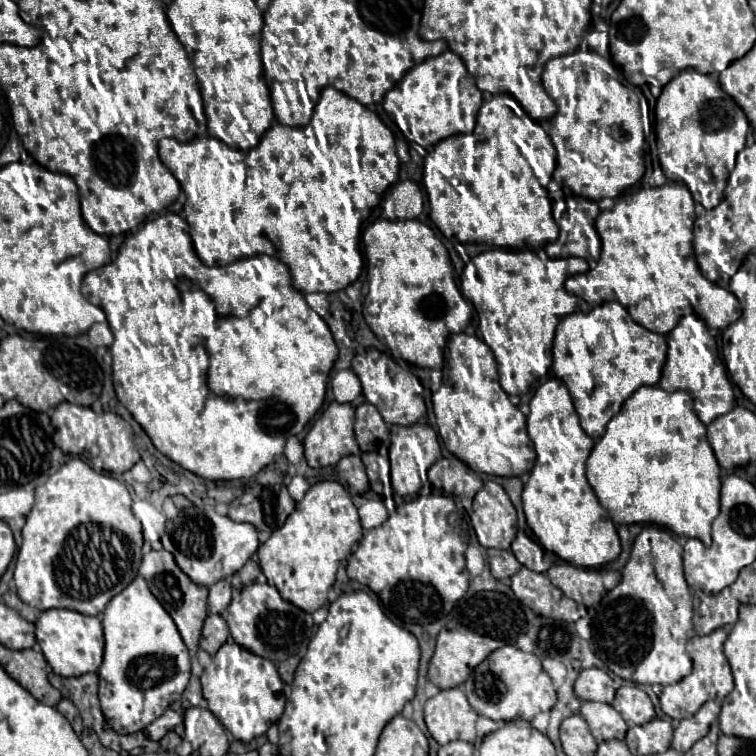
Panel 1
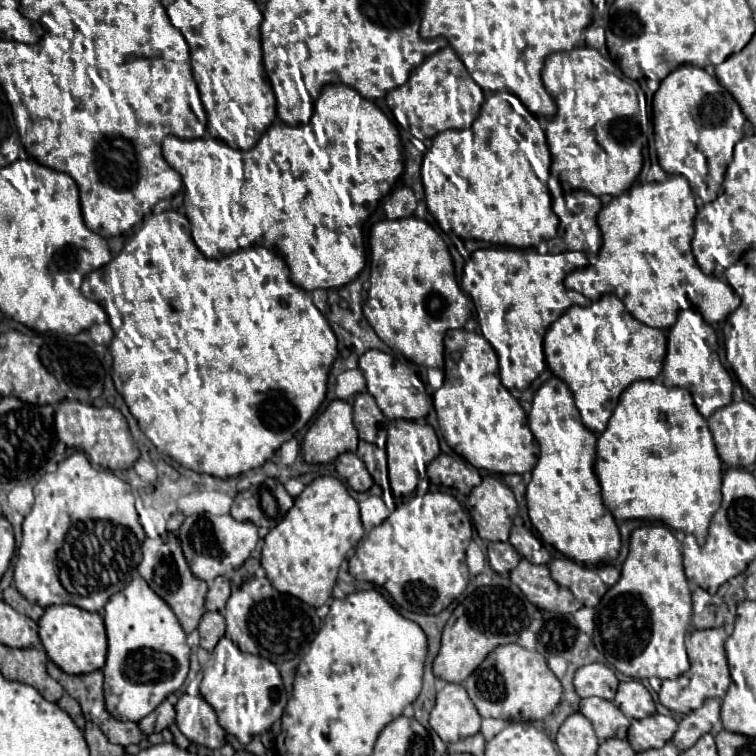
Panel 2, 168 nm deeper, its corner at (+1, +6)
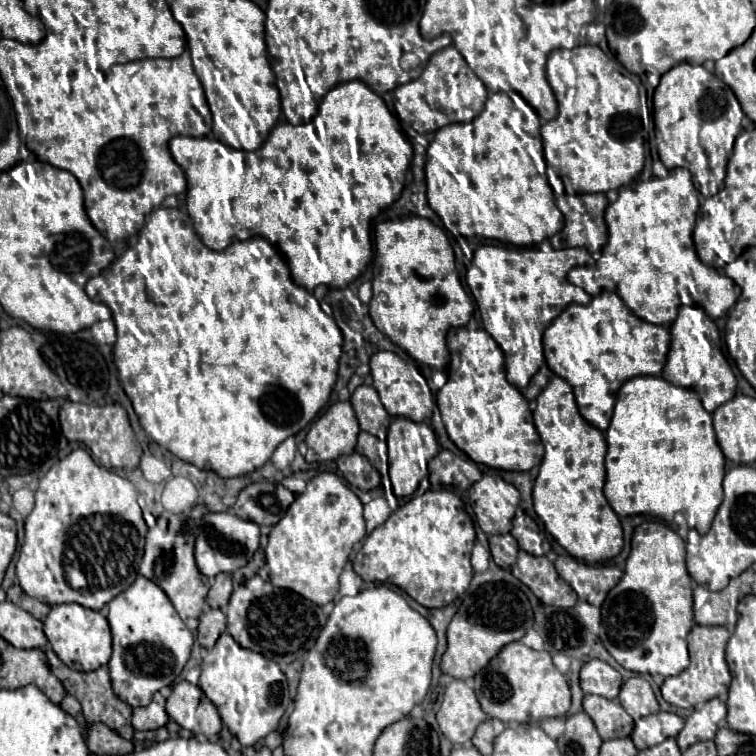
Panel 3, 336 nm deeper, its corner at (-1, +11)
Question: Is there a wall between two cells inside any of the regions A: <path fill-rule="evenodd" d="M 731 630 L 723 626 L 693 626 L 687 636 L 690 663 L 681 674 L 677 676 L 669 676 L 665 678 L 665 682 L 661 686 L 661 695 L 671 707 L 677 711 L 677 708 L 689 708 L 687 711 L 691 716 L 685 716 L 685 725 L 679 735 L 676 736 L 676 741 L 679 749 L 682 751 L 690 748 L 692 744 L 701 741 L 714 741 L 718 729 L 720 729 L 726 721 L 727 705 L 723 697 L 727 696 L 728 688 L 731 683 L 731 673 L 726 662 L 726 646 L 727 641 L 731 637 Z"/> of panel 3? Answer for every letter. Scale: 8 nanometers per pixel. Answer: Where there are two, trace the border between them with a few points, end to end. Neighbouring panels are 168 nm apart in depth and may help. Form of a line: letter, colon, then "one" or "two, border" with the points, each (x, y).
A: two, border (722, 698), (719, 696), (712, 697), (690, 710)

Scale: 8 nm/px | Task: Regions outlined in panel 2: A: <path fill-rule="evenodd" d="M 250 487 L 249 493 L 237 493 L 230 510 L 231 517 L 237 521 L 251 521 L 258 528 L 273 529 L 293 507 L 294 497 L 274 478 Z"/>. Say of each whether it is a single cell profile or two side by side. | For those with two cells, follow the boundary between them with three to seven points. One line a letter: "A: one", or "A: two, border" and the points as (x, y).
A: one

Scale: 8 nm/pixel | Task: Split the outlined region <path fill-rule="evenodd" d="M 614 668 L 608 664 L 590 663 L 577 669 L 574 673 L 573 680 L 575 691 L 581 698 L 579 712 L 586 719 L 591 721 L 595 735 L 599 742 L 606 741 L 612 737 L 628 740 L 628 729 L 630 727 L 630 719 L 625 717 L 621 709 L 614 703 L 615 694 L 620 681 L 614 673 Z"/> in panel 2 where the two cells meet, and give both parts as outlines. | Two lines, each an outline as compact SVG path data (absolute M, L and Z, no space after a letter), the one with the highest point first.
M590 663L577 669L571 682L580 698L596 696L612 701L620 683L614 671L608 664Z
M596 696L580 700L579 712L591 721L599 742L612 737L628 740L630 719L625 717L614 700L609 701Z

